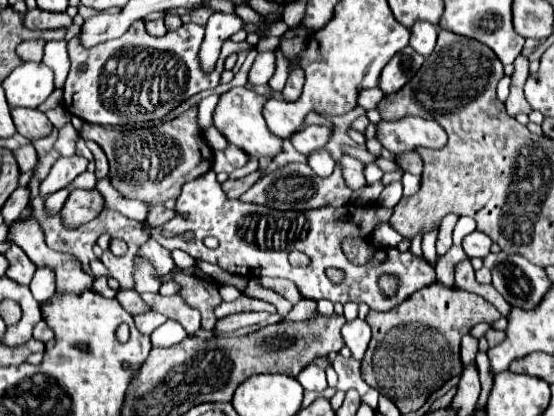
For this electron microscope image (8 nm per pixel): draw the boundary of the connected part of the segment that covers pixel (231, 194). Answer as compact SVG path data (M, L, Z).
M256 170L244 178L238 178L238 180L228 178L226 182L222 182L222 190L226 192L228 198L240 198L248 190L248 186L252 186L260 176L262 176L262 170Z

